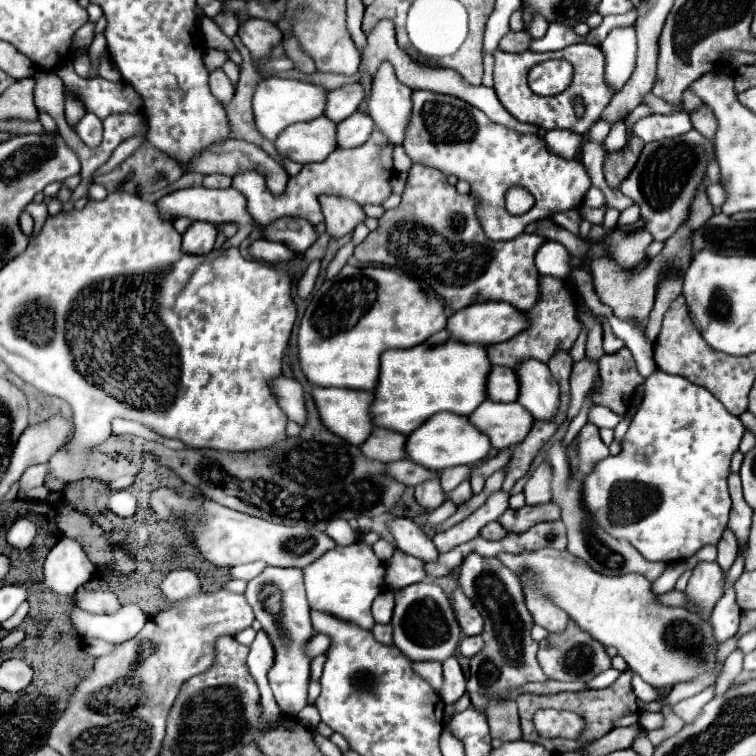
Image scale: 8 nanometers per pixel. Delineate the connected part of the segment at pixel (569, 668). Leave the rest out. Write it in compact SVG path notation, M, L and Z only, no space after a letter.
M570 624L568 632L550 634L544 640L540 640L538 662L540 662L540 666L542 666L542 670L548 678L552 678L552 680L562 680L564 678L566 682L574 682L574 680L590 682L600 672L612 668L612 658L608 656L606 648L600 642L592 640L592 636L588 636L588 632L584 632L576 624Z

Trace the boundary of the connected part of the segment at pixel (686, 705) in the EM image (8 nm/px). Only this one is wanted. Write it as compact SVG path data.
M708 686L706 690L702 690L700 694L692 696L692 698L686 698L678 704L672 706L674 714L680 716L686 724L692 724L692 720L696 718L696 714L700 714L700 708L704 708L704 704L708 704L708 700L714 698L714 686Z

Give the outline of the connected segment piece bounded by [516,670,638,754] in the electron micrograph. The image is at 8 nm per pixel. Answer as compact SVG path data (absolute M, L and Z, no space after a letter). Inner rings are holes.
M626 670L622 672L622 676L608 688L604 690L584 690L584 692L558 692L558 694L548 694L548 696L538 696L538 694L520 694L516 698L516 704L518 704L518 712L520 712L520 722L522 722L522 738L528 740L528 742L534 742L534 744L542 744L546 750L550 750L552 754L562 754L562 752L572 752L576 748L580 748L584 742L590 742L590 740L596 740L600 736L604 736L606 732L610 732L614 726L614 720L626 716L628 714L634 714L638 712L638 706L636 706L636 696L634 696L634 690L632 690L632 670ZM540 708L564 708L564 710L570 710L570 712L576 712L580 716L586 718L586 732L584 732L584 740L578 740L578 742L572 742L572 740L542 740L542 736L538 736L538 732L534 730L532 726L532 716L536 710Z

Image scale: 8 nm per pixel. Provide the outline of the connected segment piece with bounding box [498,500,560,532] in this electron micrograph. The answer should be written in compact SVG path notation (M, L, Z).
M550 500L548 504L536 504L536 506L522 506L520 510L508 508L498 522L508 530L508 532L524 532L532 528L538 522L548 522L548 520L558 520L560 518L560 506Z

